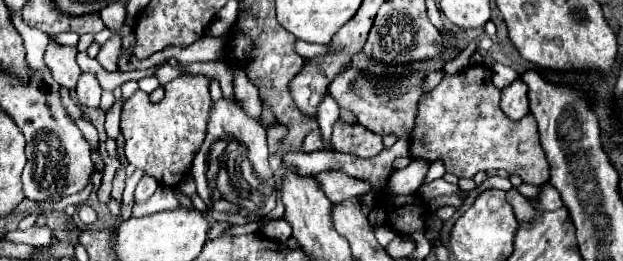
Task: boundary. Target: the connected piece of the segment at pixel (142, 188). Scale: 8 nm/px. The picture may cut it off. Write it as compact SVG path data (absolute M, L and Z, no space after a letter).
M144 176L144 178L138 182L138 186L136 186L134 202L144 202L144 200L148 200L148 198L154 194L154 190L156 190L158 186L160 186L160 184L158 184L156 178L152 178L152 176Z

